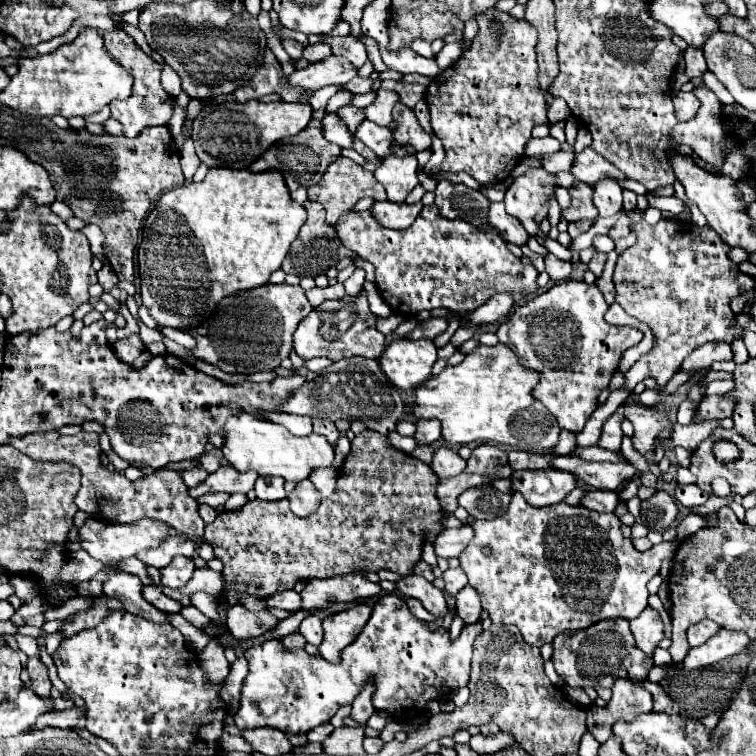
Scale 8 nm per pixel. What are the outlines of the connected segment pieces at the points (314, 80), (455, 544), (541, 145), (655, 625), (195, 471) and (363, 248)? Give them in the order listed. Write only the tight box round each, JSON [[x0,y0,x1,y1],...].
[[288,56,356,90],[434,526,474,558],[525,135,561,157],[630,606,664,654],[182,468,208,488],[334,204,538,316]]

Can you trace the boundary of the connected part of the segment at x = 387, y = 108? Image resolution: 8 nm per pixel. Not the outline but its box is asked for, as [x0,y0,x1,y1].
[366,89,398,130]

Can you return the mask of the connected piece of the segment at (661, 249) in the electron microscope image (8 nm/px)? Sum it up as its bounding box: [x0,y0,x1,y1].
[576,220,754,446]

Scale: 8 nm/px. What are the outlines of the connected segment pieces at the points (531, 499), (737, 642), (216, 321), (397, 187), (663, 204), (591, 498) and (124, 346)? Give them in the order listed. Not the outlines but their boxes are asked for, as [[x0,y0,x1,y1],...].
[[510,470,576,508],[682,628,750,670],[188,284,312,374],[374,156,418,202],[648,196,686,214],[582,490,618,512],[114,334,144,364]]

